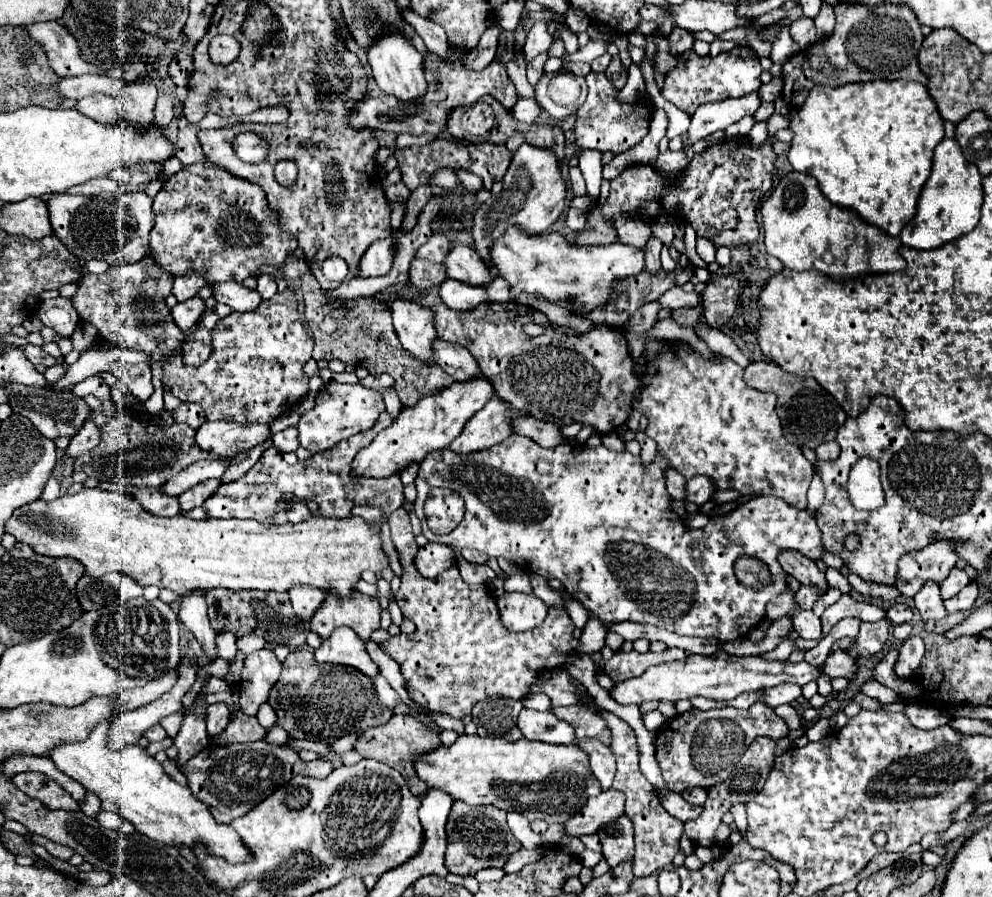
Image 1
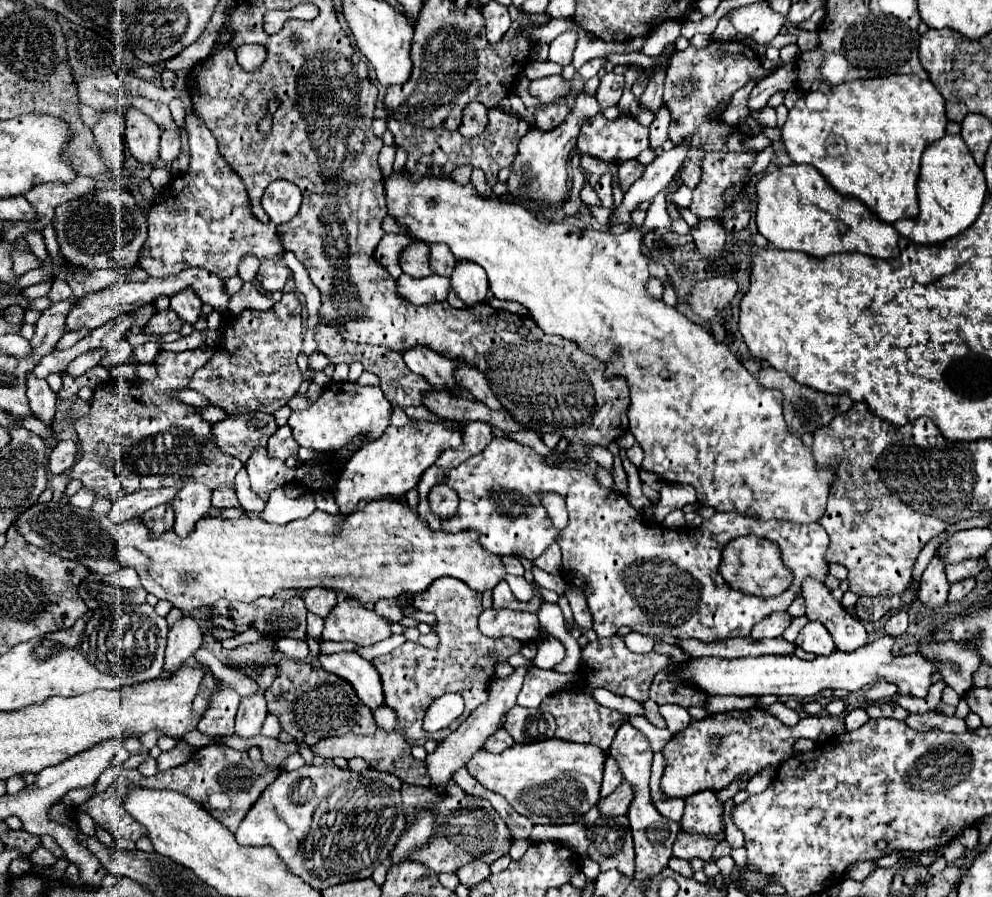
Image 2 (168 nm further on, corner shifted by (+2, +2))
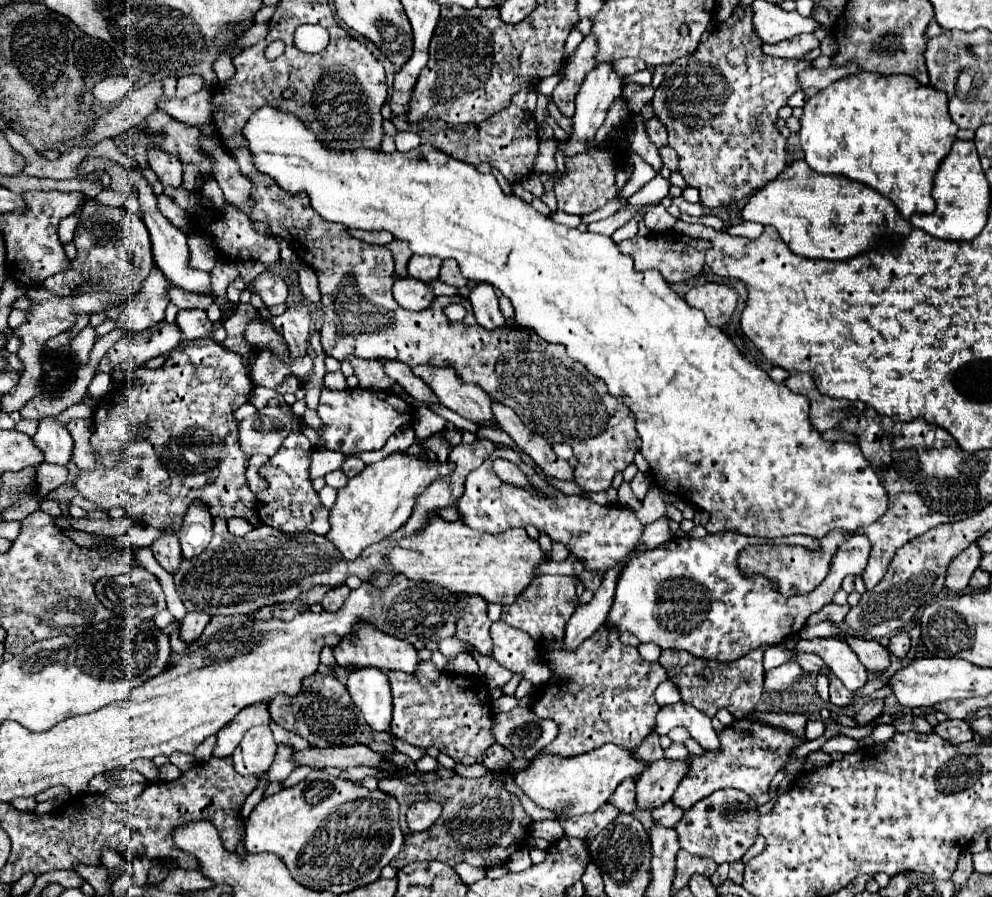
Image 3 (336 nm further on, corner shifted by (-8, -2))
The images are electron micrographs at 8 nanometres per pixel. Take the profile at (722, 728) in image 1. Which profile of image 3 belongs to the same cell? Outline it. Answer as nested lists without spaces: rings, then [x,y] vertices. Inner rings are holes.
[[[738,719],[732,725],[724,727],[724,731],[720,731],[718,737],[720,737],[720,751],[716,753],[708,751],[702,757],[688,755],[690,771],[678,785],[676,793],[672,795],[672,803],[684,811],[690,809],[696,801],[724,787],[734,787],[754,797],[768,793],[772,777],[782,767],[786,767],[788,779],[794,779],[798,773],[802,773],[802,759],[790,761],[790,751],[802,743],[798,743],[798,739],[790,739],[790,735],[782,735],[782,731],[766,727],[764,723],[752,719]]]

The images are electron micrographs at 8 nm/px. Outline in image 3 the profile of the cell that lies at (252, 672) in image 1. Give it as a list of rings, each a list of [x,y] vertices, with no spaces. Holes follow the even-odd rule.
[[[262,725],[262,727],[252,727],[242,743],[236,747],[232,761],[234,761],[234,769],[240,775],[254,775],[260,777],[260,773],[268,771],[268,767],[272,765],[272,759],[276,755],[276,741],[272,737],[270,727]]]

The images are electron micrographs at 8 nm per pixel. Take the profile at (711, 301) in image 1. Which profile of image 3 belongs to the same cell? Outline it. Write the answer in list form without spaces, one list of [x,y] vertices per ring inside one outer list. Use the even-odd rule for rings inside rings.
[[[704,283],[692,287],[686,295],[684,301],[700,311],[704,311],[706,319],[714,327],[722,327],[734,313],[738,295],[732,287],[718,285],[718,283]]]

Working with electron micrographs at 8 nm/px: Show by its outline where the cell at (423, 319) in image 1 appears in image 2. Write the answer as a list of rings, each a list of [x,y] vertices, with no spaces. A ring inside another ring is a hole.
[[[416,345],[404,351],[404,363],[416,375],[422,375],[432,385],[448,385],[456,389],[454,383],[454,363],[426,345]]]

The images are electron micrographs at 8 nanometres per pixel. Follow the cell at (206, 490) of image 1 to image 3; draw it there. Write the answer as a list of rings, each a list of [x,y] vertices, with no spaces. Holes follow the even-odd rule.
[[[194,503],[190,511],[186,513],[186,519],[180,529],[180,545],[182,545],[182,557],[194,559],[198,557],[212,539],[212,519],[206,507],[202,503]]]

